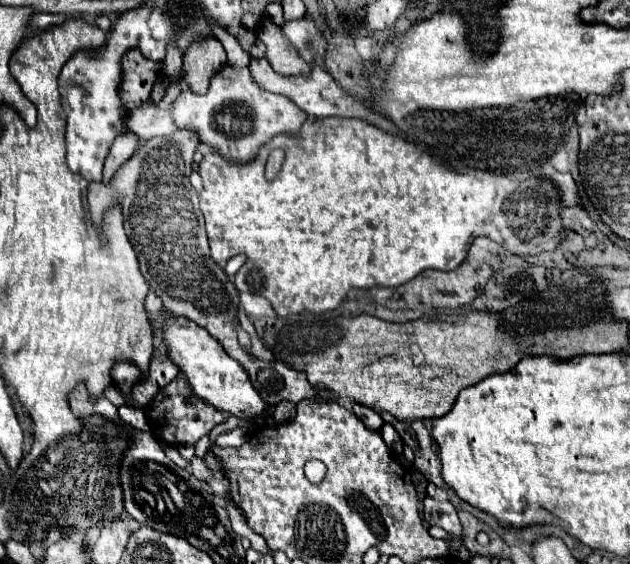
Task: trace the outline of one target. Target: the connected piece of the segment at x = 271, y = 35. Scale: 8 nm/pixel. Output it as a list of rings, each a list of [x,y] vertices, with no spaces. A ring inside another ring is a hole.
[[[267,17],[257,27],[257,37],[267,45],[267,61],[271,63],[273,71],[281,75],[301,75],[309,73],[309,63],[305,63],[299,53],[289,45],[283,29],[271,23]]]

